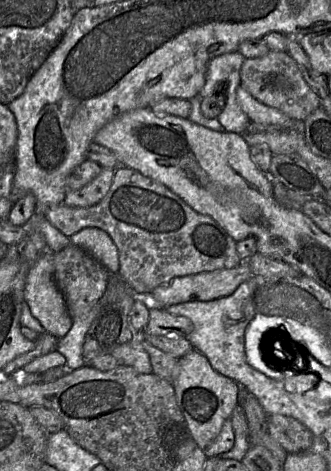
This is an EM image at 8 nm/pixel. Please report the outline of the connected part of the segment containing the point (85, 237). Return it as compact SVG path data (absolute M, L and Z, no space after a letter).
M95 227L84 228L69 239L71 244L90 254L111 275L118 274L118 249L105 231Z

